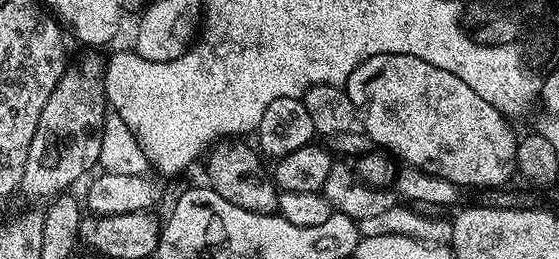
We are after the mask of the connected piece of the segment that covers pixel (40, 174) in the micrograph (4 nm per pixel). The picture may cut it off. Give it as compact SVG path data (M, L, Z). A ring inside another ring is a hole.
M85 57L77 66L66 68L59 79L51 99L39 115L39 127L35 127L35 139L27 151L27 167L23 167L23 179L19 190L29 203L45 203L64 194L89 168L100 159L104 121L107 114L105 99L105 61L97 57Z

